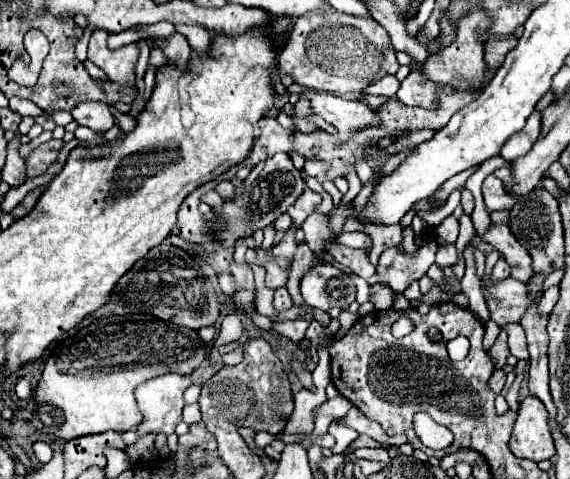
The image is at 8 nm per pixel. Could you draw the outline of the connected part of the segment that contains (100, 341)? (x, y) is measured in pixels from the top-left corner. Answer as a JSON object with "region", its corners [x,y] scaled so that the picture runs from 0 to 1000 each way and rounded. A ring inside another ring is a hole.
{"region":[[[223,656],[205,664],[174,664],[156,681],[135,685],[132,693],[107,706],[89,731],[68,806],[51,835],[47,852],[33,860],[37,873],[51,877],[72,906],[104,914],[111,923],[177,906],[188,898],[219,902],[247,885],[247,860],[233,831],[237,810],[282,781],[339,781],[339,772],[367,743],[370,718],[360,718],[346,689],[332,689],[304,676],[300,668],[279,668],[261,656]]]}

